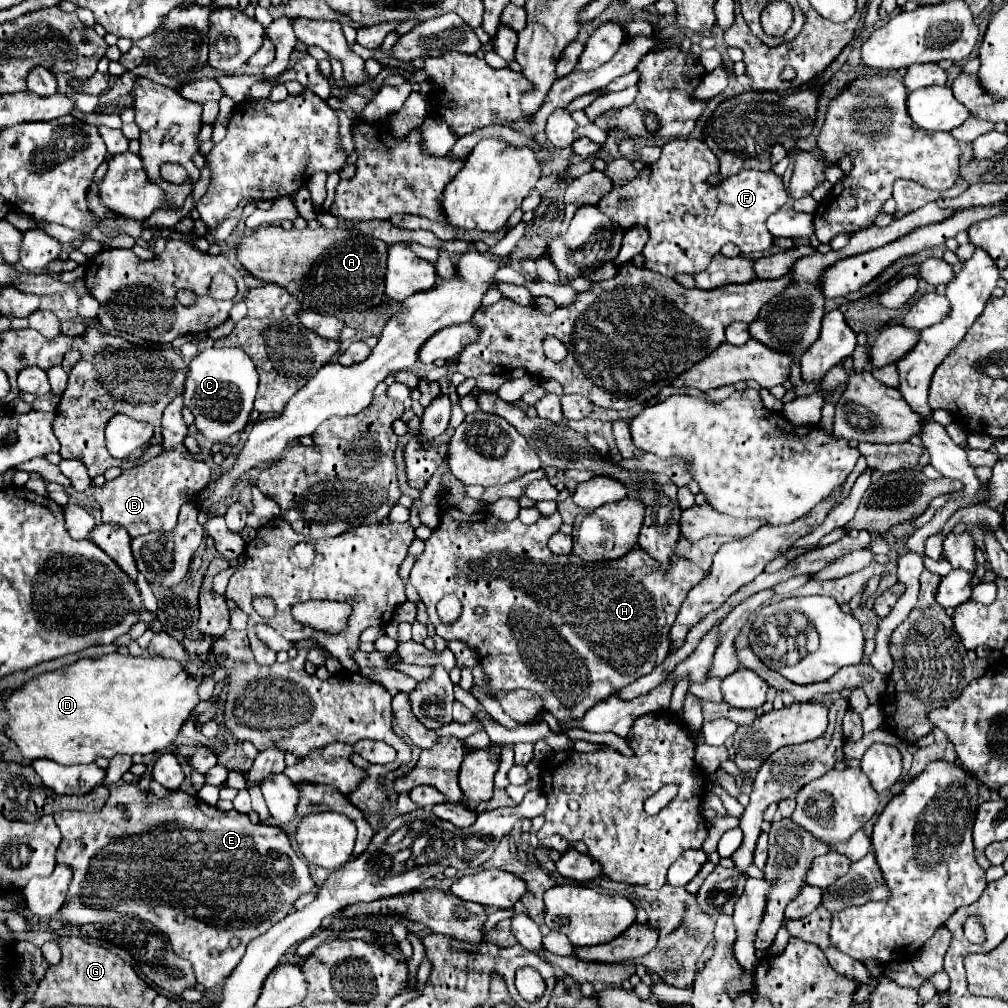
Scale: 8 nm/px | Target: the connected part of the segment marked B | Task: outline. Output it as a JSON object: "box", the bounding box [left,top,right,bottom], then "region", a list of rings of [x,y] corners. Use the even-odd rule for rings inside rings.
{"box":[93,396,209,538],"region":[[[177,396],[163,414],[163,452],[161,456],[135,466],[131,470],[125,470],[117,480],[107,482],[99,494],[97,488],[93,492],[95,500],[101,506],[101,514],[103,514],[103,522],[109,524],[119,524],[123,526],[131,538],[137,538],[141,534],[149,534],[149,532],[157,532],[157,530],[165,530],[169,532],[175,522],[177,522],[177,514],[181,504],[191,502],[209,482],[209,466],[205,462],[193,462],[191,458],[187,458],[183,440],[187,436],[187,426],[181,418],[181,396]],[[163,488],[163,494],[157,490]]]}

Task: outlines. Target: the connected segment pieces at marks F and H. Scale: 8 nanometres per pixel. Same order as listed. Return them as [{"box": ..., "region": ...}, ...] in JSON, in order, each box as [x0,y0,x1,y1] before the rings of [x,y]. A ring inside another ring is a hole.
[{"box":[605,138,789,276],"region":[[[695,138],[667,142],[661,148],[661,158],[655,164],[645,166],[643,170],[635,170],[629,158],[615,158],[613,162],[607,164],[605,176],[613,182],[613,190],[611,190],[613,194],[629,192],[635,194],[637,200],[645,200],[645,210],[641,220],[637,220],[637,224],[641,224],[649,232],[649,240],[643,252],[645,266],[649,270],[655,270],[663,276],[673,276],[679,272],[695,274],[703,270],[709,264],[711,256],[719,254],[721,246],[727,242],[737,244],[743,256],[753,252],[763,252],[773,246],[773,236],[767,232],[765,220],[767,216],[771,216],[771,212],[777,212],[789,200],[781,178],[775,176],[773,172],[743,170],[719,186],[709,186],[705,174],[717,174],[717,158],[703,140],[695,140]]]},{"box":[409,470,707,726],"region":[[[449,470],[445,472],[441,484],[447,508],[441,514],[439,528],[429,540],[425,540],[425,552],[417,558],[409,582],[427,606],[435,632],[445,640],[465,640],[477,650],[493,690],[527,688],[537,694],[543,700],[545,710],[565,726],[581,720],[591,706],[633,684],[643,674],[649,674],[669,656],[669,630],[679,614],[681,602],[687,592],[697,586],[703,576],[707,576],[707,572],[693,560],[673,556],[669,566],[663,568],[639,546],[623,558],[605,562],[583,562],[573,554],[557,556],[547,548],[547,540],[563,522],[559,512],[543,514],[529,526],[521,520],[503,522],[489,512],[467,516],[457,510],[457,500],[465,496],[463,484],[459,484]],[[445,594],[455,594],[463,606],[459,620],[453,624],[441,622],[435,610],[435,604]],[[477,606],[485,608],[483,616],[475,614]]]}]

